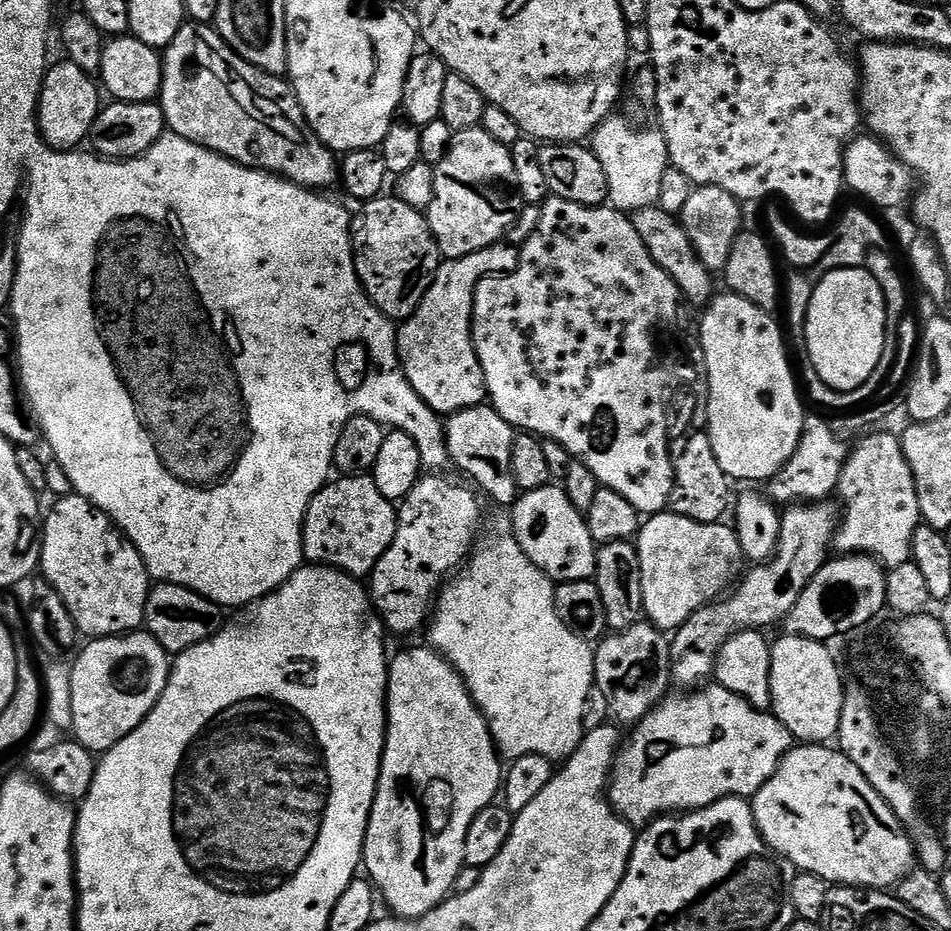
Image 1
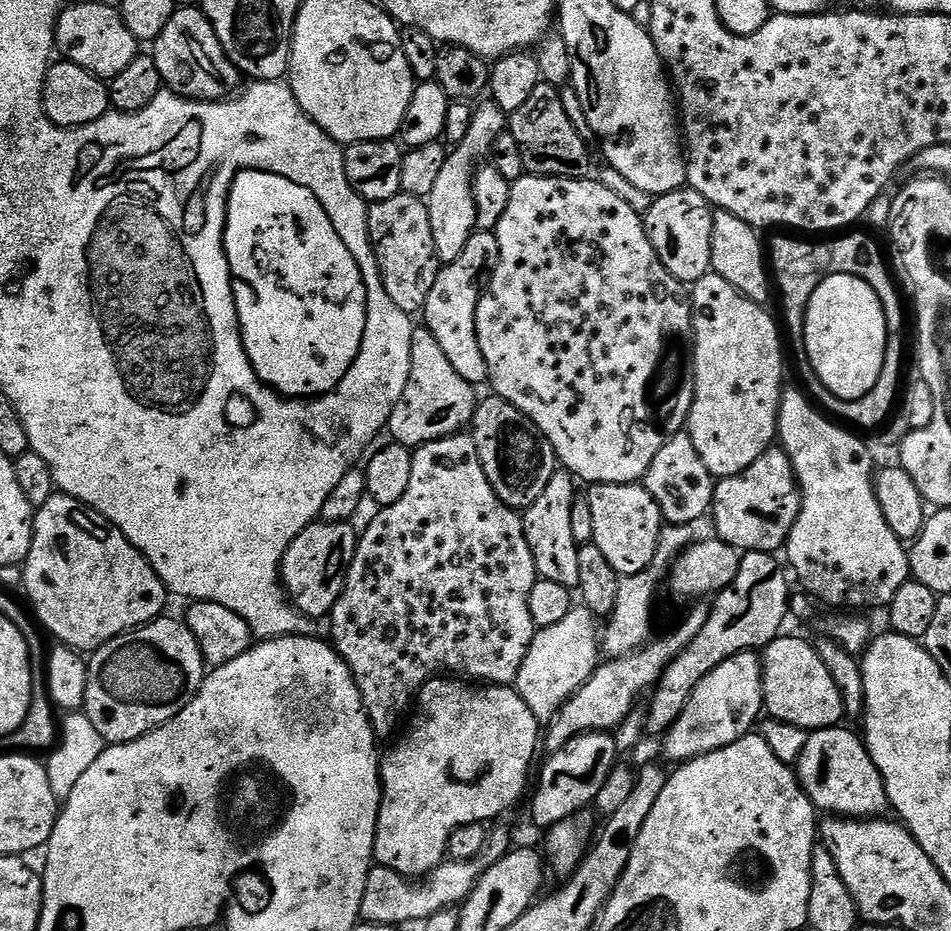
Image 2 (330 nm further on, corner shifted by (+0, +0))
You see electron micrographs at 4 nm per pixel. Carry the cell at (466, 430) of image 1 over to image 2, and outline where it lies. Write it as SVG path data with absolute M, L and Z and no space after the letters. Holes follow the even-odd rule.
M427 326L413 327L410 378L404 396L397 402L392 417L388 419L387 431L392 432L393 441L403 444L409 450L415 450L422 444L430 443L431 440L445 440L448 436L457 435L472 423L472 416L476 413L478 403L476 392L477 389L473 384L466 382L466 378L462 378L462 374L458 374L458 370L454 370L454 366L450 366L450 358L446 358L442 346L438 346L438 338L434 338L430 329Z

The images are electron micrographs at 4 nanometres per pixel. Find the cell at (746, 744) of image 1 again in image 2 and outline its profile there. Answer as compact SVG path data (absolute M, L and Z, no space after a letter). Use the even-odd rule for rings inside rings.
M845 726L818 728L809 735L798 761L798 779L817 809L840 818L880 818L889 811L886 786L859 735Z

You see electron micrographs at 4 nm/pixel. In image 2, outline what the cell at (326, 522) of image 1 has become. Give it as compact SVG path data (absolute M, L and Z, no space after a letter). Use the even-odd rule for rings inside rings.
M313 522L284 551L282 584L296 608L306 616L324 618L344 593L344 583L356 556L358 532L348 522ZM322 523L322 524L320 524ZM324 616L324 617L320 617Z

